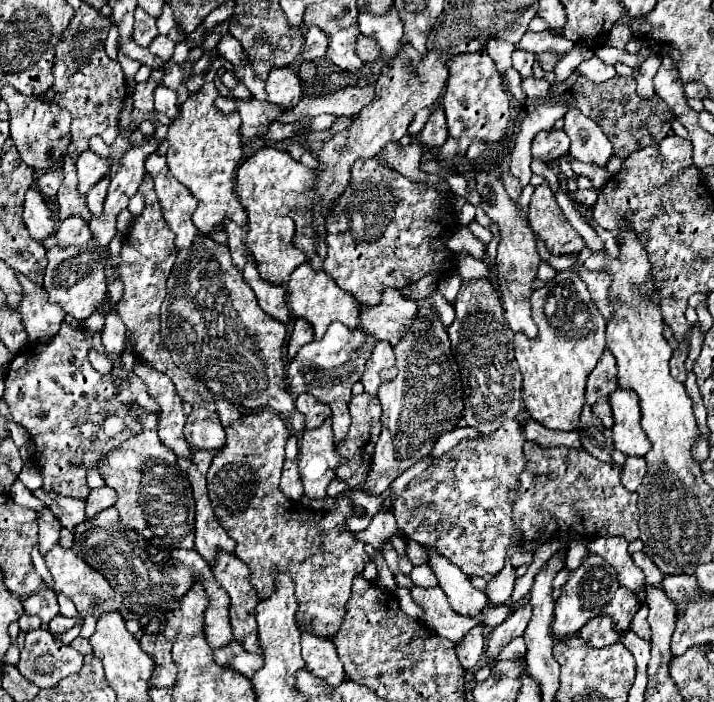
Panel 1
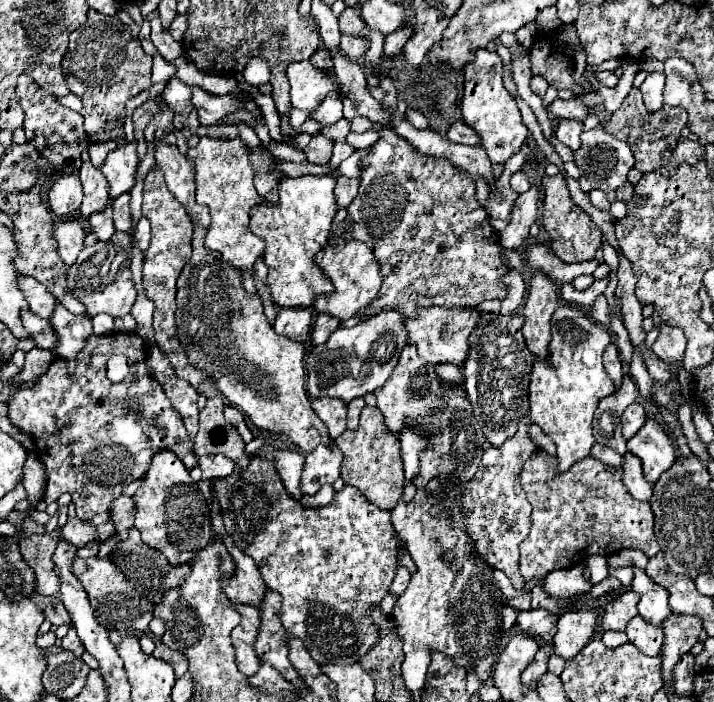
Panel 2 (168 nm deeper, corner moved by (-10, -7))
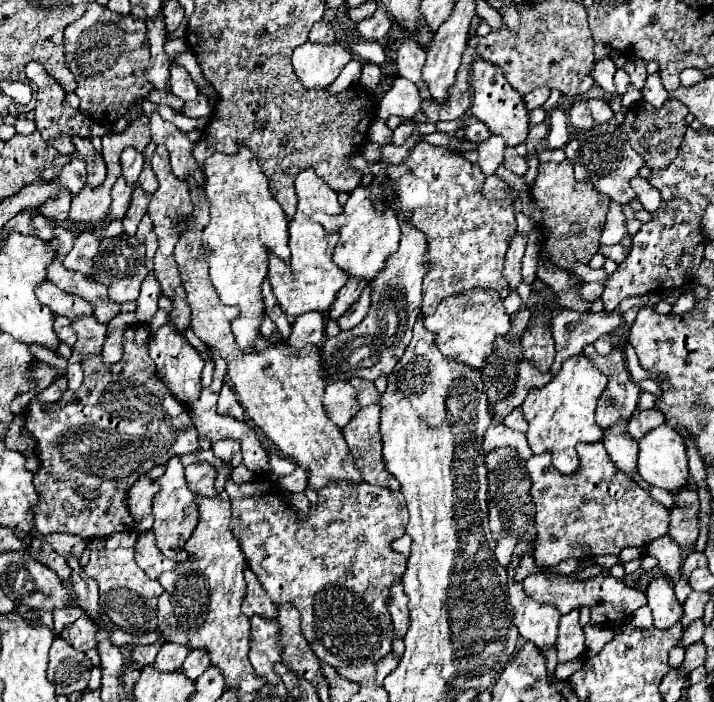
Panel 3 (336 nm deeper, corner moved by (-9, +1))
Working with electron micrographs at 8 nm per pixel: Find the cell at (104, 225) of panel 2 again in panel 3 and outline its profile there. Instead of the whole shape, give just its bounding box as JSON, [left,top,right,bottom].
[110,178,134,220]

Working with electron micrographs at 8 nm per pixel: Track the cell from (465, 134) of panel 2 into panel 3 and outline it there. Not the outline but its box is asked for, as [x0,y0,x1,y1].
[462,116,490,142]

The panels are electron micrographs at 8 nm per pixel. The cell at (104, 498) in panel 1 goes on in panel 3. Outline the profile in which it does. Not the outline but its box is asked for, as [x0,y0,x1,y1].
[128,478,158,532]

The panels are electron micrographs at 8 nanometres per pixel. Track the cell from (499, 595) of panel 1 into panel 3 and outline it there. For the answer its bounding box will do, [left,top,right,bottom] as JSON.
[526,442,668,568]

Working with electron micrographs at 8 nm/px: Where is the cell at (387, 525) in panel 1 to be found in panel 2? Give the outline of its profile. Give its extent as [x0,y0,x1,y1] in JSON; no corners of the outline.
[391,566,411,596]

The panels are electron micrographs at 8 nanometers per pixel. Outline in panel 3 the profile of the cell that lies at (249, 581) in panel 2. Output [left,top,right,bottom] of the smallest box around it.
[242,566,276,618]

